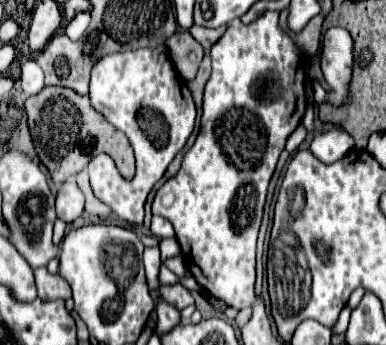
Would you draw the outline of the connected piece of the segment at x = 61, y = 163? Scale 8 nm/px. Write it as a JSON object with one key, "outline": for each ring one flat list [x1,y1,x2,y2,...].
{"outline":[[44,86,38,94,24,102,24,110,36,154,48,168,54,184,62,184,66,178,78,174,94,156,102,152,112,156,122,176,134,176,134,152,130,142,112,124,106,124,94,108,90,108,88,96,78,96,74,90,62,86]]}

